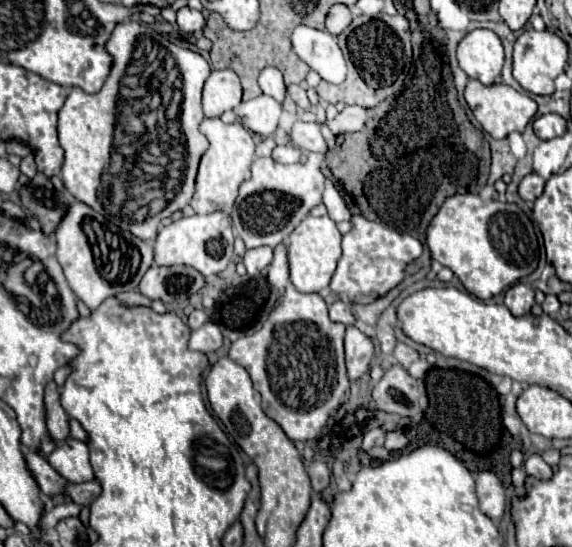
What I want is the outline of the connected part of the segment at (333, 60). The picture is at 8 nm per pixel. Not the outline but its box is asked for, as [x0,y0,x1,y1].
[292,26,346,82]

